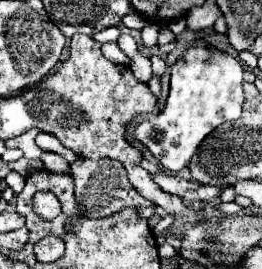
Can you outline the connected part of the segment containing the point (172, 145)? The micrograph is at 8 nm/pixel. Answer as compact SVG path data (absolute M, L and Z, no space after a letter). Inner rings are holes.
M190 47L172 65L170 95L164 111L158 117L146 117L134 131L136 139L144 143L166 171L178 173L184 169L198 143L224 121L234 121L242 113L242 65L224 51L210 51L208 47Z

